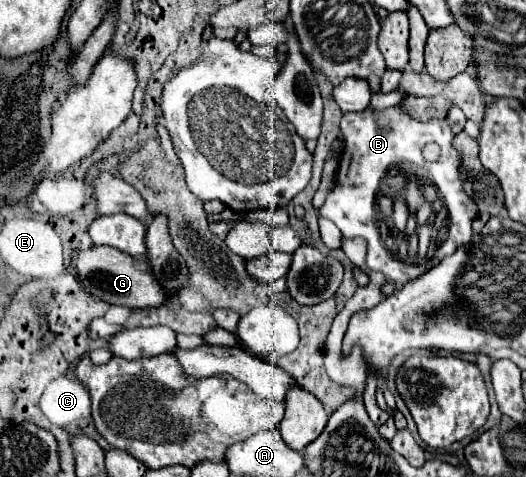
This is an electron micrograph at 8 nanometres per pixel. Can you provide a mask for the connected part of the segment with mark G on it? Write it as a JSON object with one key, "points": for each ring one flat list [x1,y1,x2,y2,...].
{"points":[[94,246,90,250,78,252,76,270,84,288,108,304,120,304,132,310,134,308,144,310,144,308,158,308,166,300,166,292,154,278,146,258,134,258,112,246]]}

